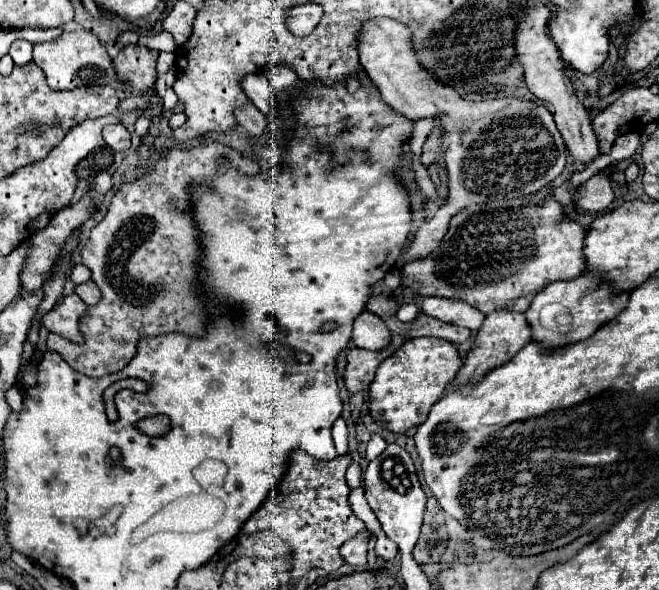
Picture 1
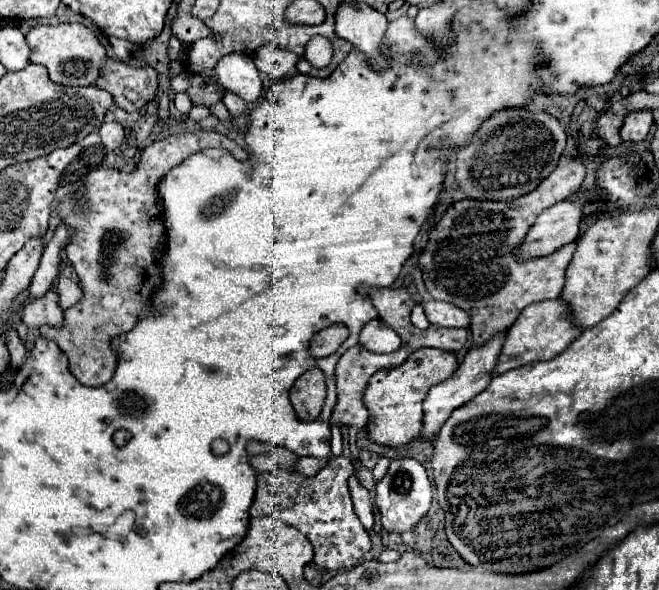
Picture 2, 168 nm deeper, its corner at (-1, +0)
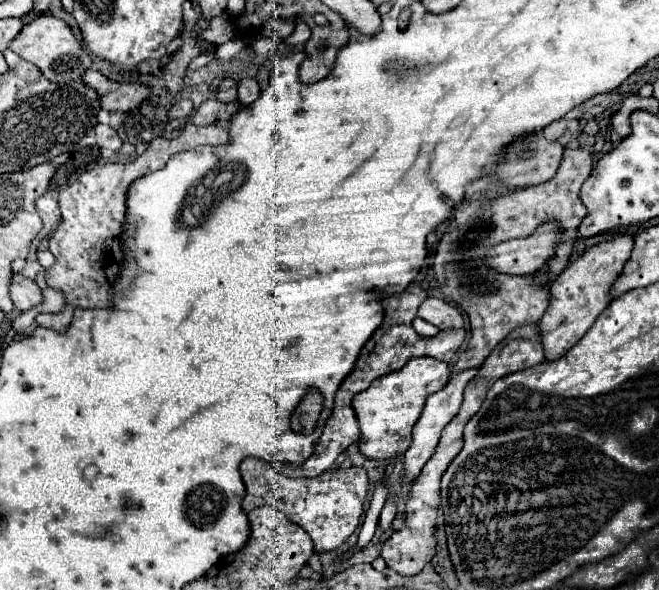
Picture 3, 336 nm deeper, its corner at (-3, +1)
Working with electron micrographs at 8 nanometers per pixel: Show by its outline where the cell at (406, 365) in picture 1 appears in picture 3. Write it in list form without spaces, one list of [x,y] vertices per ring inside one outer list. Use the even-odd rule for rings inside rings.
[[[418,357],[412,359],[410,365],[404,365],[400,371],[376,379],[370,389],[358,393],[352,399],[352,409],[360,423],[360,453],[368,459],[392,459],[402,455],[410,447],[412,427],[424,409],[426,397],[440,391],[448,379],[448,363],[432,357]]]

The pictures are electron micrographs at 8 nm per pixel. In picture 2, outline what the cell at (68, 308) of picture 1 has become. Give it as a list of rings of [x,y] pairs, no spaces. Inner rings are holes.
[[[50,290],[46,296],[30,302],[24,308],[22,314],[22,322],[28,328],[40,328],[40,326],[54,326],[60,328],[64,324],[64,310],[60,306],[58,294],[54,290]]]

